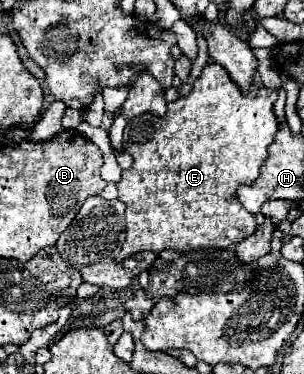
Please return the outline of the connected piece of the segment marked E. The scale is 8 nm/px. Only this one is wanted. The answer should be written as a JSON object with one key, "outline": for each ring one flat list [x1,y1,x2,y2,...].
{"outline":[[207,63,201,77,195,79,193,91,187,97,169,103,165,117,155,117,149,113,127,123,123,147,133,157,133,165,123,171,123,177,117,183,119,199,127,205,127,239,117,257,119,261,141,251,157,253,163,249,175,249,177,253,189,253,197,249,225,249,255,233,255,215,251,215,237,201,235,191,241,183,255,181,259,167,269,157,267,147,273,143,279,129,273,113,275,101,277,91,255,85,249,95,241,95,221,65]]}

